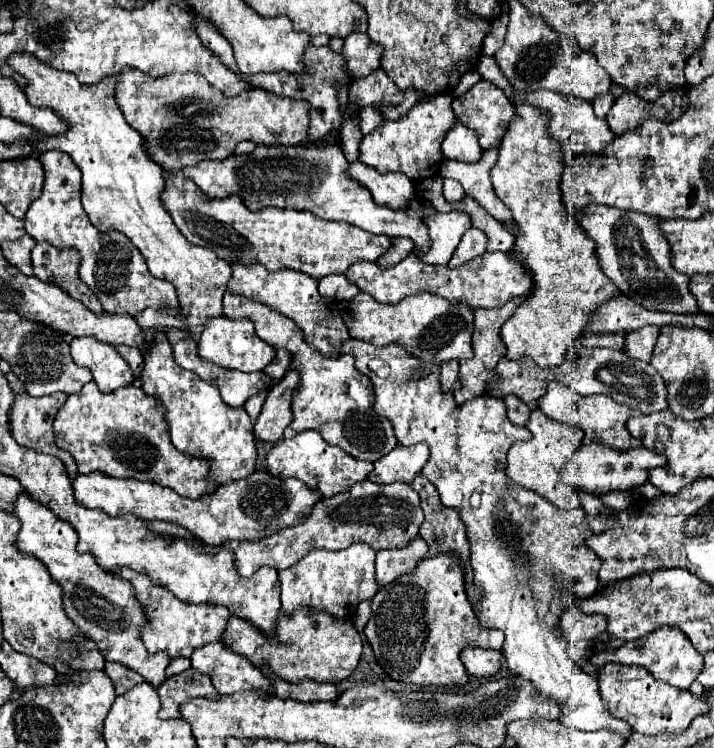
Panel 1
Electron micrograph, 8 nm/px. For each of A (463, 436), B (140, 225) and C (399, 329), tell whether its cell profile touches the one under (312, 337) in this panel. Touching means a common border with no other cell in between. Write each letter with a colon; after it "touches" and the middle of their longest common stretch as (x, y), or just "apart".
A: touches (342, 345)
B: touches (230, 276)
C: touches (342, 320)

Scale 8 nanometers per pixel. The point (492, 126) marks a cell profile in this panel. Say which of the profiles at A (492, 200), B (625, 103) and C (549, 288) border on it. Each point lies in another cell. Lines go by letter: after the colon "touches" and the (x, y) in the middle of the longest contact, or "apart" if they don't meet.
A: touches (490, 148)
B: apart
C: touches (509, 123)

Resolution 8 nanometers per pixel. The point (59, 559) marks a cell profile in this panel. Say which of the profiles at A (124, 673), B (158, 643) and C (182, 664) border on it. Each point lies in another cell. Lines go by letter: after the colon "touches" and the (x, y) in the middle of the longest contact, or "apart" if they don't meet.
A: touches (127, 667)
B: touches (144, 612)
C: touches (167, 668)

